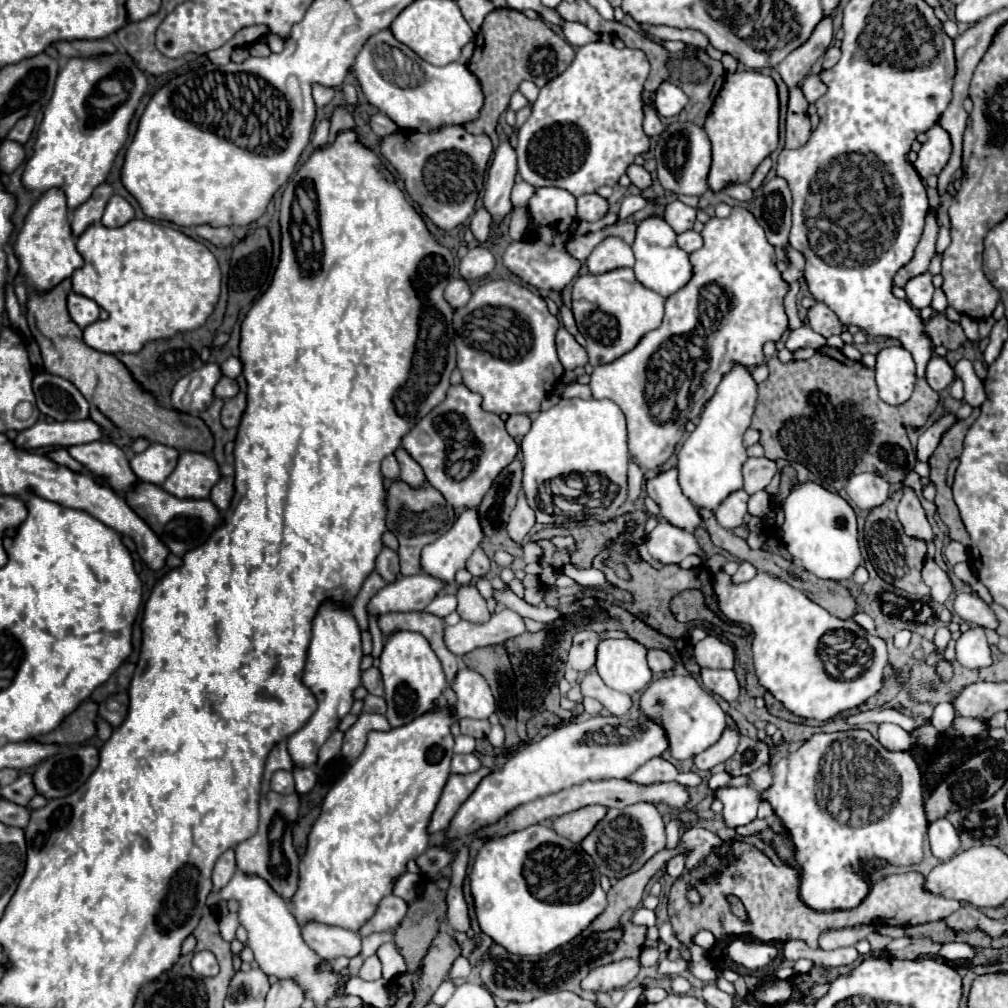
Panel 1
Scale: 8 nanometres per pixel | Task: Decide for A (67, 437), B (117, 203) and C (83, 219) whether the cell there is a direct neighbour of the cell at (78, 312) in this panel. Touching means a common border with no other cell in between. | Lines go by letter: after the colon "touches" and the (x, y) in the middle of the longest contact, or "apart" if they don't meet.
A: apart
B: apart
C: apart

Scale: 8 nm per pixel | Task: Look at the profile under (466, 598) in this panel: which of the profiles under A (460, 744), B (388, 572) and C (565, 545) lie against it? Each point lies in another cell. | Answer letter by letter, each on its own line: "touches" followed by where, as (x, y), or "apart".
A: apart
B: apart
C: apart

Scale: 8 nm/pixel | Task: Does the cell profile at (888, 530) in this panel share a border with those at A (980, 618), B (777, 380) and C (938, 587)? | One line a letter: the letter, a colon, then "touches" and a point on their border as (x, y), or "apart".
A: apart
B: touches (901, 522)
C: touches (927, 587)

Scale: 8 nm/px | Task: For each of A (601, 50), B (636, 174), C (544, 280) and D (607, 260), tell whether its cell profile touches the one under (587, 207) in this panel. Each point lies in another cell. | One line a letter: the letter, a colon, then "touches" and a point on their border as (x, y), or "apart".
A: touches (586, 193)
B: apart
C: touches (576, 208)
D: apart

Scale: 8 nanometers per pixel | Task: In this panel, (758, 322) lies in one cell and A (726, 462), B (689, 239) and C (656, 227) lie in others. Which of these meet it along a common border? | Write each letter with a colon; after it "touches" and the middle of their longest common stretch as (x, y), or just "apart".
A: touches (719, 384)
B: touches (701, 246)
C: touches (688, 281)

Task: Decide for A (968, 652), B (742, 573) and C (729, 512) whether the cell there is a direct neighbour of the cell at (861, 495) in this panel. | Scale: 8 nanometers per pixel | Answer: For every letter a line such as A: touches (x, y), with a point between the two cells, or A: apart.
A: apart
B: apart
C: apart

